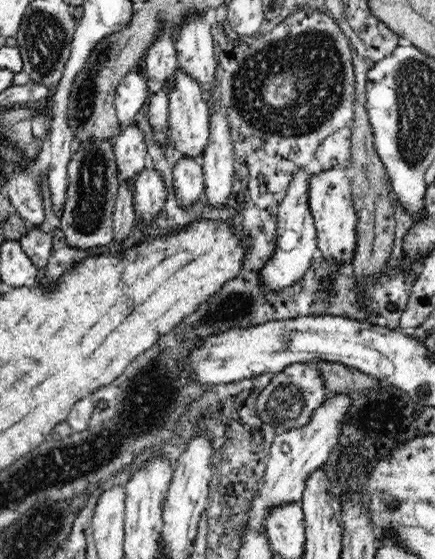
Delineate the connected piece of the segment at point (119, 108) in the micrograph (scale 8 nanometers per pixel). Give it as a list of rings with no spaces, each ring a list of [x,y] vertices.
[[[128,72],[128,75],[120,79],[114,97],[115,111],[121,124],[126,124],[134,116],[138,116],[140,109],[143,109],[149,99],[147,89],[143,73]]]

